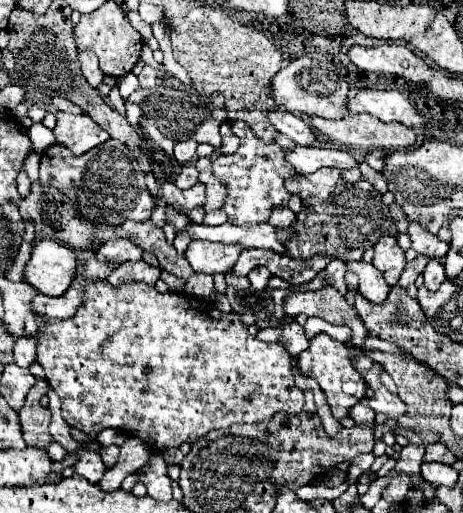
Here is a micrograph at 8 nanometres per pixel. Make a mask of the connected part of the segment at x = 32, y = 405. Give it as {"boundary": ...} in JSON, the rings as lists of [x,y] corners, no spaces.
{"boundary":[[[38,379],[36,385],[30,389],[26,405],[20,409],[20,423],[26,445],[34,445],[40,449],[46,449],[54,439],[48,431],[50,427],[50,411],[40,405],[40,397],[46,395],[48,383],[46,379]]]}

